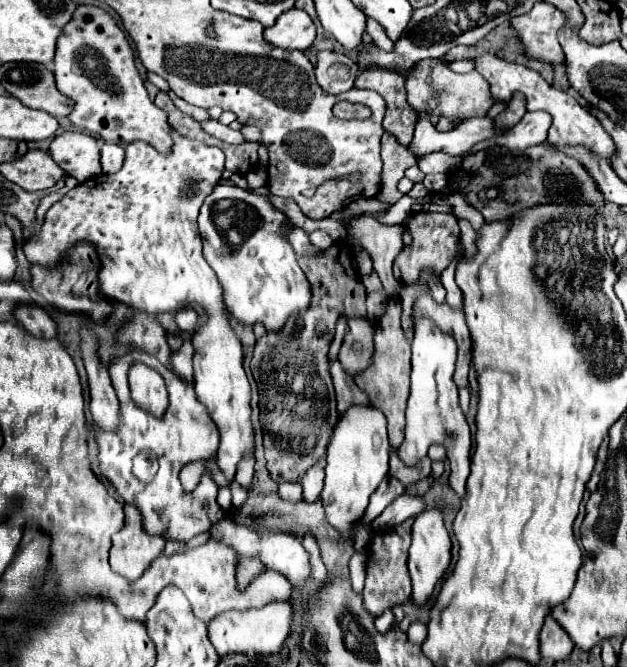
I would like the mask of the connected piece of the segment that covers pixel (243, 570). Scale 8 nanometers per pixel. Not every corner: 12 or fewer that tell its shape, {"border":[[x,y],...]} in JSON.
{"border":[[241,559],[237,575],[239,585],[247,585],[255,573],[265,567],[255,559]]}

